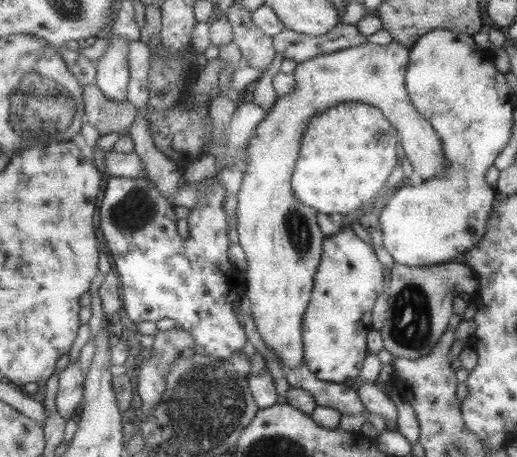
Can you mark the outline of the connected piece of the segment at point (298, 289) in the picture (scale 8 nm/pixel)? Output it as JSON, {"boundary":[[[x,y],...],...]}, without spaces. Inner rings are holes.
{"boundary":[[[392,40],[387,45],[363,43],[357,47],[319,54],[299,62],[292,71],[293,91],[279,96],[272,107],[256,123],[254,136],[246,145],[246,165],[236,193],[236,226],[238,245],[243,249],[247,261],[245,273],[245,296],[251,307],[251,318],[265,346],[273,350],[282,361],[284,370],[295,369],[303,365],[301,341],[301,321],[311,297],[313,275],[321,260],[324,235],[316,222],[318,211],[301,203],[291,189],[291,171],[297,161],[301,133],[305,131],[310,117],[324,109],[343,101],[357,101],[372,105],[381,110],[385,119],[399,133],[407,161],[407,170],[417,174],[419,180],[426,180],[441,172],[446,172],[446,163],[442,154],[439,136],[431,124],[411,105],[404,75],[408,64],[408,50]]]}

